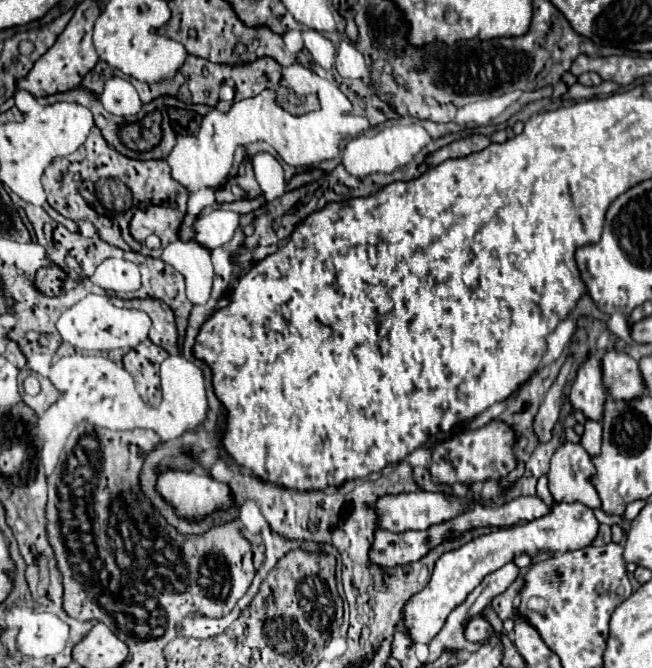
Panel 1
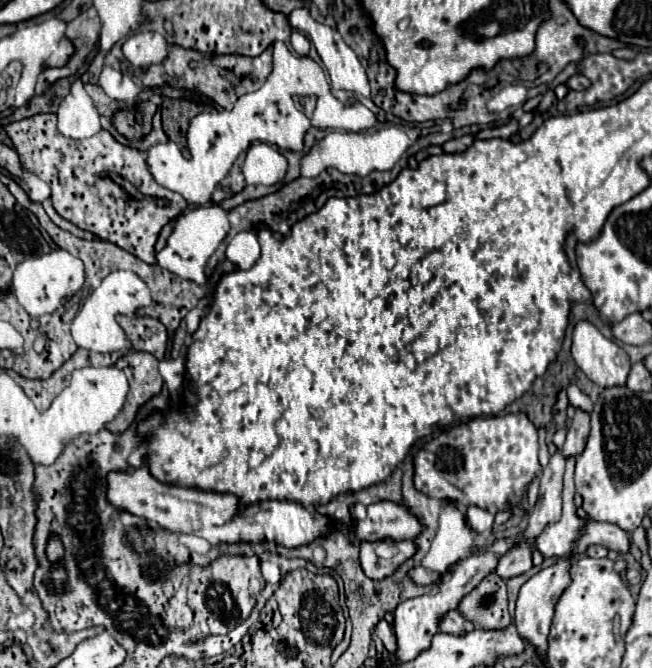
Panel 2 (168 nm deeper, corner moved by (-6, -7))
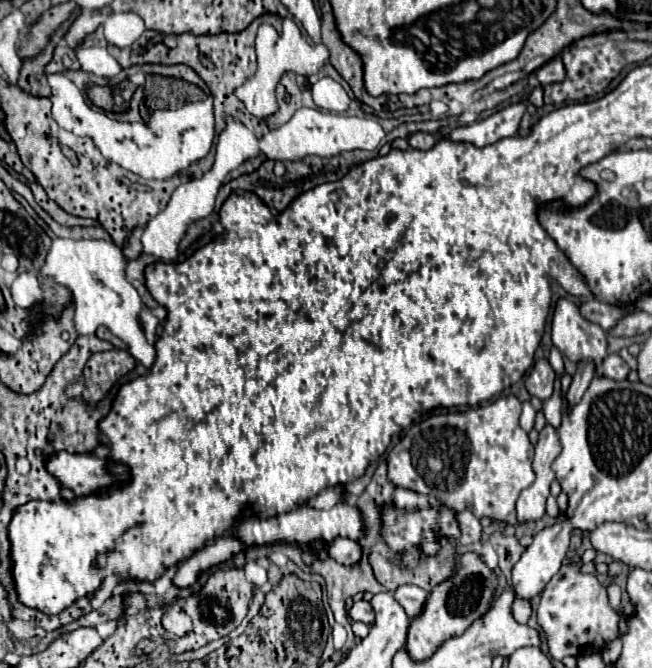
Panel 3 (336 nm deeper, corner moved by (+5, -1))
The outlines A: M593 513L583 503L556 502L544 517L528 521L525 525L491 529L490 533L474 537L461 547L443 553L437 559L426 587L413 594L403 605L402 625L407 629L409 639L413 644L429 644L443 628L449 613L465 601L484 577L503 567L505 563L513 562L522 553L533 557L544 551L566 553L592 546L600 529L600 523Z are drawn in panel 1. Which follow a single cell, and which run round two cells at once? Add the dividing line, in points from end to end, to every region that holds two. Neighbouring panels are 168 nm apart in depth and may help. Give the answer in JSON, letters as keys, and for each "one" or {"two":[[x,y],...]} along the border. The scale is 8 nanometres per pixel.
{"A":"one"}

